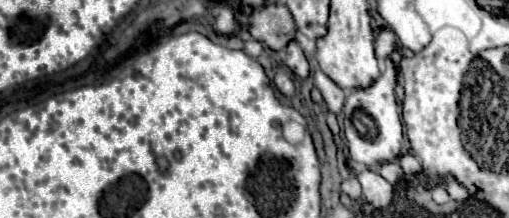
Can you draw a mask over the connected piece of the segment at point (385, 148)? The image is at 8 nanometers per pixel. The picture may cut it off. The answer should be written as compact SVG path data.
M385 57L385 69L383 73L365 89L355 89L345 99L345 137L349 141L349 155L353 161L363 163L367 167L375 163L393 161L401 153L401 141L403 141L403 123L397 107L395 87L399 83L401 69L393 63L391 57Z

